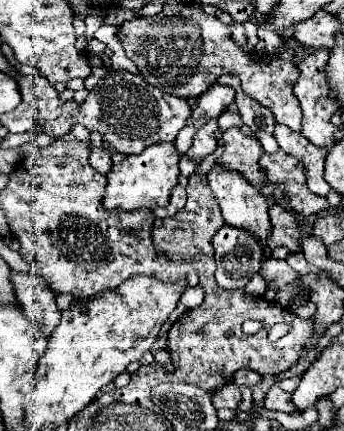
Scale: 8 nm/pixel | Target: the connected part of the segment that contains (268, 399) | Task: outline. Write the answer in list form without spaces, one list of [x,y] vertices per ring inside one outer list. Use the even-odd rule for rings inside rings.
[[[272,385],[272,389],[266,393],[264,407],[274,409],[274,411],[284,411],[284,413],[294,411],[294,407],[290,407],[290,393],[282,391],[278,385]]]

